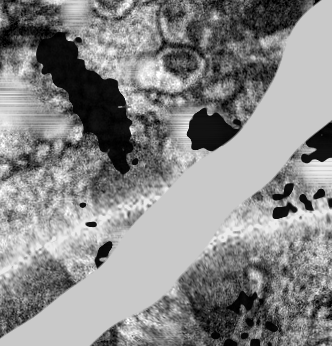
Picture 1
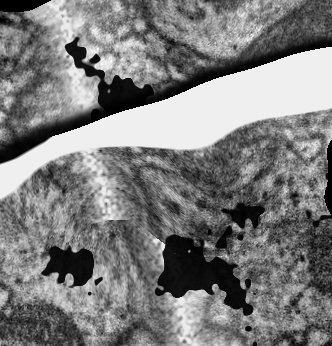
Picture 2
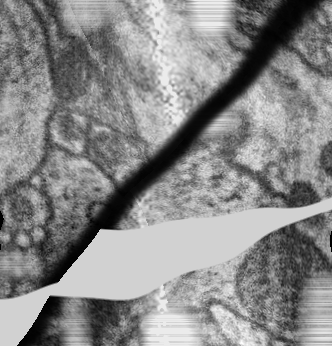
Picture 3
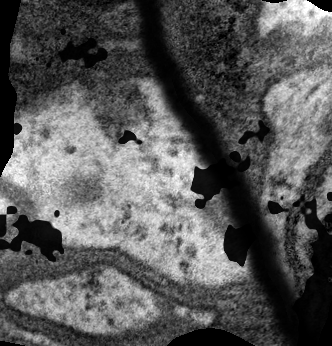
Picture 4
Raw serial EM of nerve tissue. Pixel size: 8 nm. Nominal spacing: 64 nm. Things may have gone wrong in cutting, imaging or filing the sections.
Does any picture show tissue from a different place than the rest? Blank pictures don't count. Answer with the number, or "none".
4

